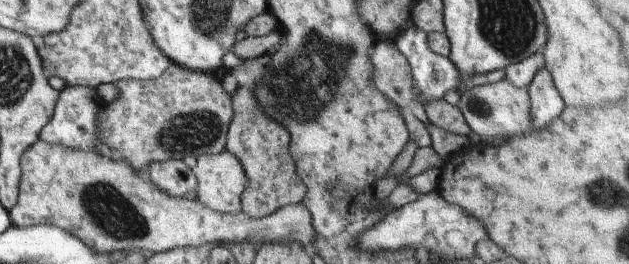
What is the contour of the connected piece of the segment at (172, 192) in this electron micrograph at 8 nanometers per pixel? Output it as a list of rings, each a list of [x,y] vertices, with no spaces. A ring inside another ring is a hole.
[[[168,159],[154,163],[146,169],[151,183],[173,199],[197,200],[195,174],[183,160]]]

